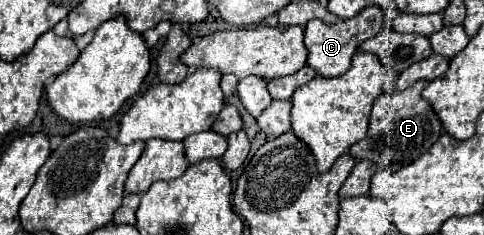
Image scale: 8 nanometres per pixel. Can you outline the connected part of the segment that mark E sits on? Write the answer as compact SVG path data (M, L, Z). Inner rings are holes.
M418 80L412 88L406 88L404 92L382 94L372 106L366 138L350 146L348 154L356 160L372 160L374 164L378 164L378 168L398 170L406 164L412 164L418 156L422 156L422 152L428 152L430 146L440 138L442 124L432 106L420 96L424 86L426 82Z

